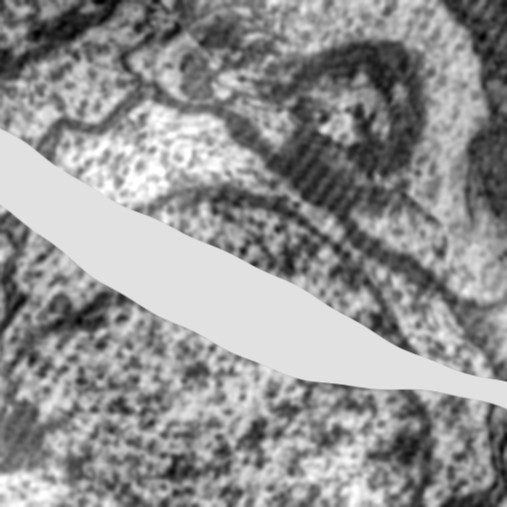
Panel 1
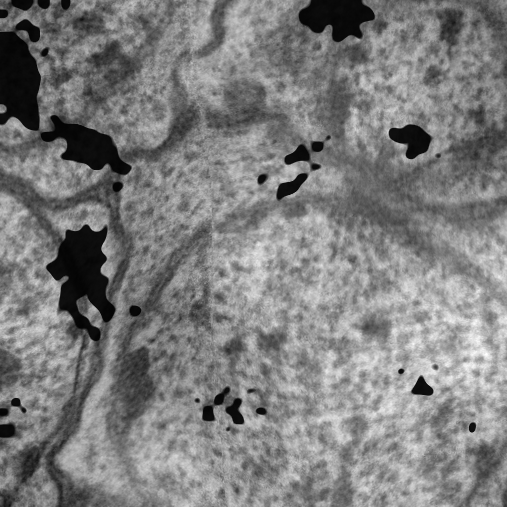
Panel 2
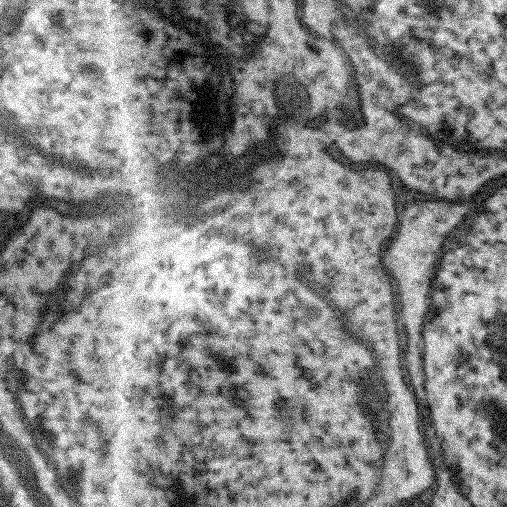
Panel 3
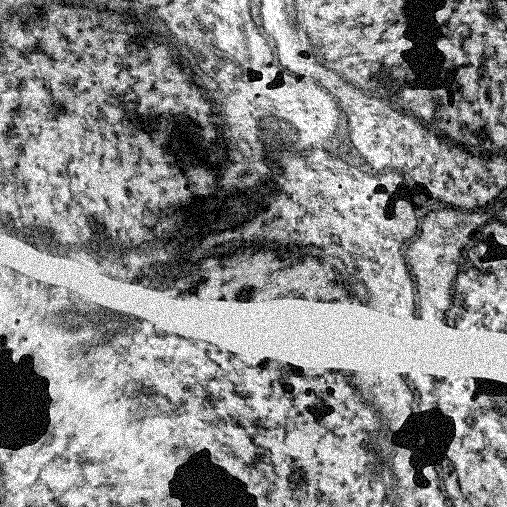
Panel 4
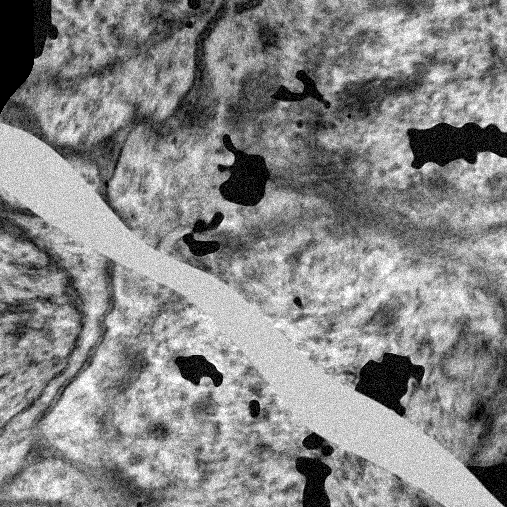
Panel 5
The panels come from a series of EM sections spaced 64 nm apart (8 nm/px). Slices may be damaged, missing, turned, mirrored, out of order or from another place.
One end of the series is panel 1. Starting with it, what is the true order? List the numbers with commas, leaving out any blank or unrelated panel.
1, 2, 3, 4, 5

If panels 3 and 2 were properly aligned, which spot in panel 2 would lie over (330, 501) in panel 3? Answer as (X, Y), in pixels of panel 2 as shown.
(195, 488)

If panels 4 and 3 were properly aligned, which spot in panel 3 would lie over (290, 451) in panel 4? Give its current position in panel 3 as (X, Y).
(268, 385)

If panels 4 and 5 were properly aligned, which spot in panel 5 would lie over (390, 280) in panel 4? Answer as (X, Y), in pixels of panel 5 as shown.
(135, 280)

